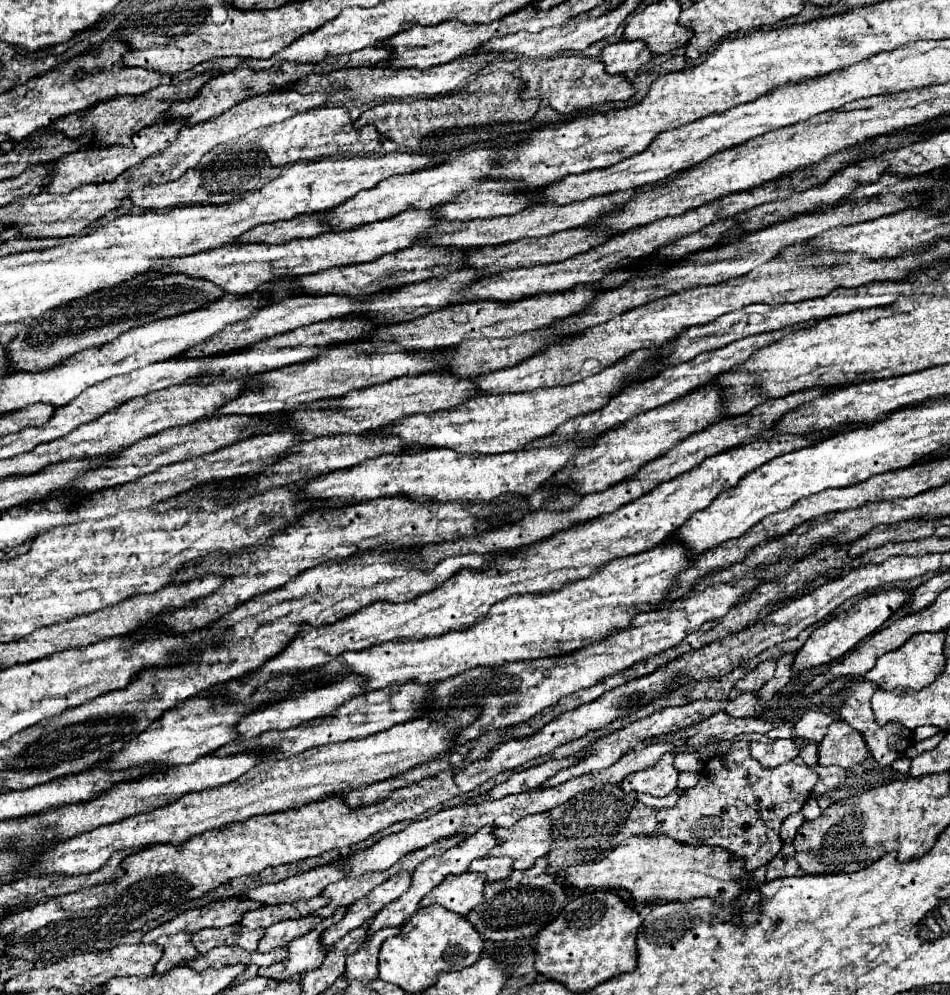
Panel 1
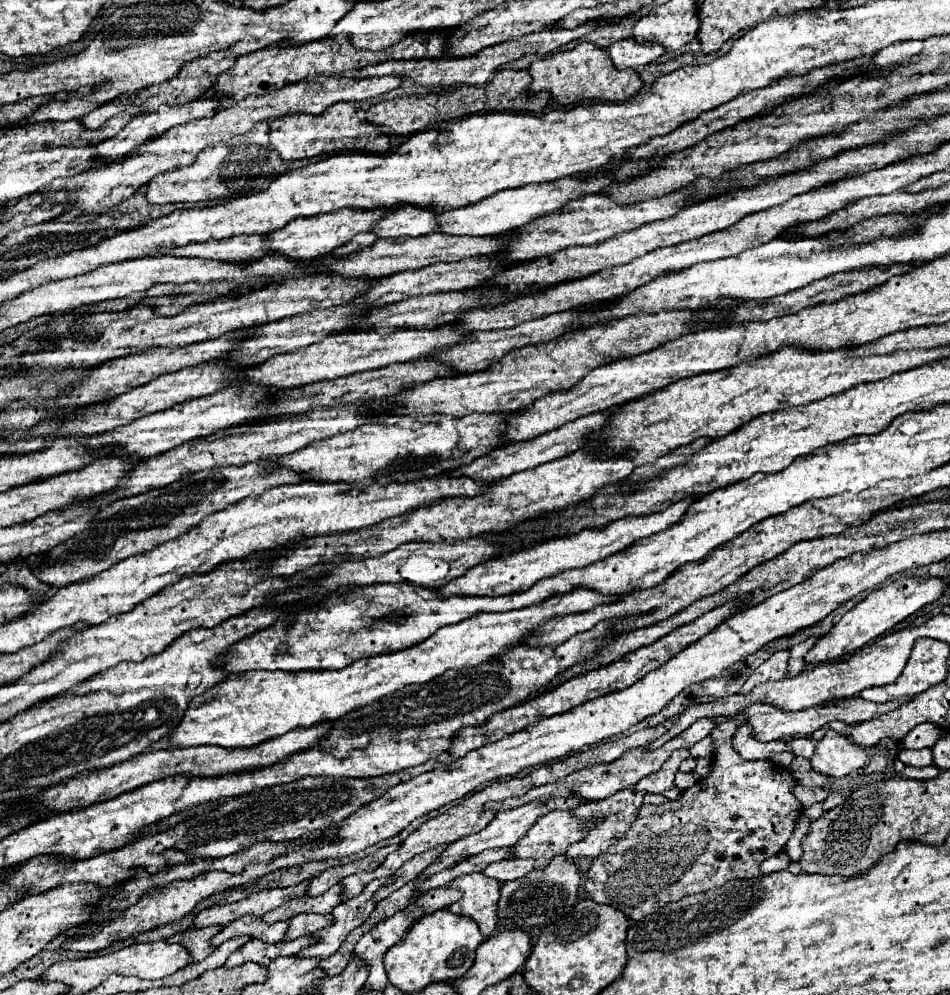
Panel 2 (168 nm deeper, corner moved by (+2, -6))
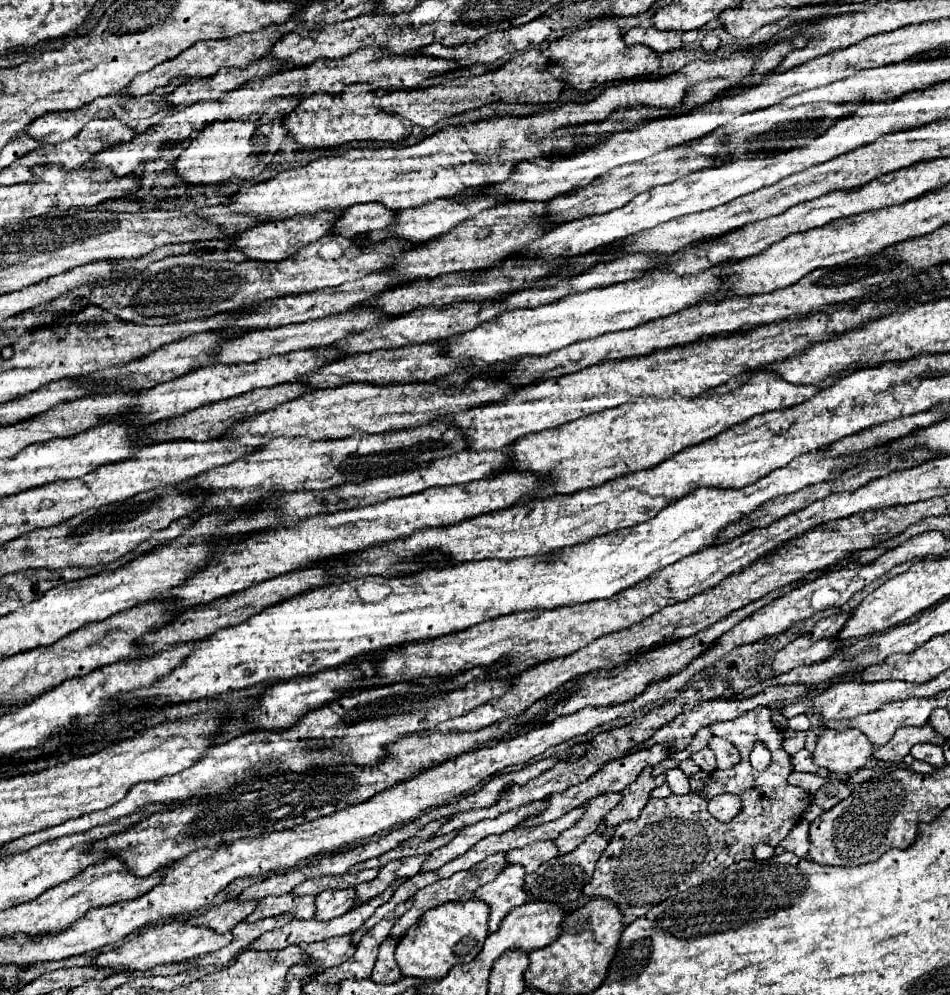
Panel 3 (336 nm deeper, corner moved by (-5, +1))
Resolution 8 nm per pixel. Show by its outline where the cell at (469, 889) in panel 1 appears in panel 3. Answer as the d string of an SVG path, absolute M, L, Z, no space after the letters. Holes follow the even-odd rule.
M510 864L506 870L502 870L496 880L480 886L474 896L476 900L482 900L490 906L490 918L488 918L488 930L496 932L502 918L514 910L516 906L522 906L526 902L524 892L524 868L520 864Z

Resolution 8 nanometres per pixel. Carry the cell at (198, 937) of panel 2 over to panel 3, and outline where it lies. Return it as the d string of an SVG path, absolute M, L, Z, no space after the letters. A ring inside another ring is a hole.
M228 900L216 908L206 910L202 916L192 918L192 924L200 924L200 926L208 926L216 932L226 932L232 930L238 922L246 920L254 908L256 908L258 900L246 900L246 902L238 902L238 900Z

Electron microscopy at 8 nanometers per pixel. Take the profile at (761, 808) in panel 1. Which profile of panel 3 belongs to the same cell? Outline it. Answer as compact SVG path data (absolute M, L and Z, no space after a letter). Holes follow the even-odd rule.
M758 706L732 722L712 724L714 736L730 740L740 750L742 760L728 770L714 770L710 774L704 788L706 798L694 792L684 796L672 794L662 800L650 798L638 820L618 824L608 848L596 864L590 884L584 888L584 894L612 900L624 916L644 916L652 906L664 902L666 898L716 878L730 864L752 860L754 844L764 842L778 846L778 842L788 836L790 828L802 820L812 796L802 788L788 784L788 776L792 772L790 756L782 748L784 734L774 726L770 714L770 708ZM756 742L762 742L772 754L770 766L762 772L754 770L748 760ZM724 792L742 798L740 814L728 824L718 822L706 810L708 800Z

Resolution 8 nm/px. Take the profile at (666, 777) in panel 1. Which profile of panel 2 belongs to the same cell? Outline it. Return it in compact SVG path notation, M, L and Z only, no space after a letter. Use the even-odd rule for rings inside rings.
M687 749L673 751L673 755L667 759L667 763L661 767L661 771L657 771L657 773L641 779L641 783L637 783L633 789L641 791L641 793L663 793L663 791L671 789L675 773L679 771L681 761L687 759L687 757L689 757Z

